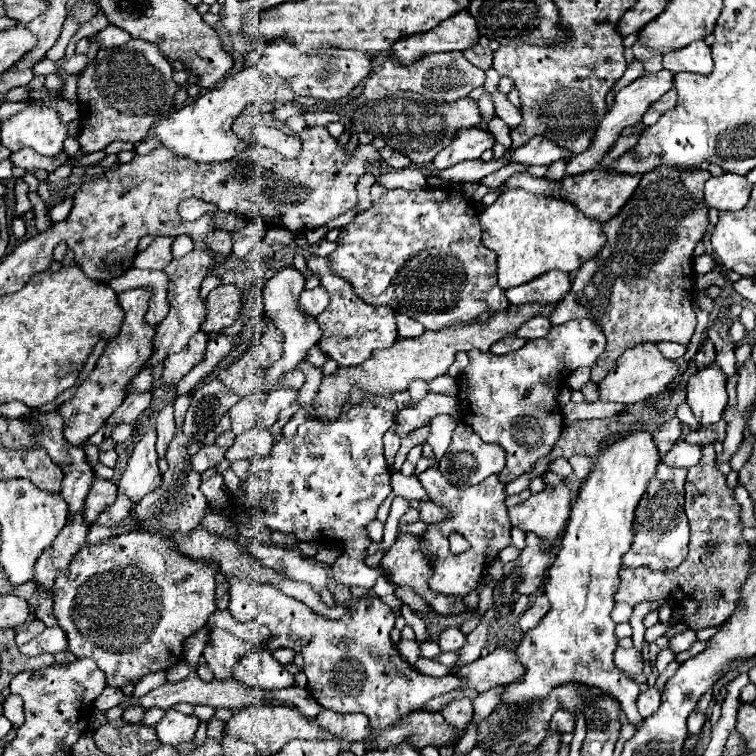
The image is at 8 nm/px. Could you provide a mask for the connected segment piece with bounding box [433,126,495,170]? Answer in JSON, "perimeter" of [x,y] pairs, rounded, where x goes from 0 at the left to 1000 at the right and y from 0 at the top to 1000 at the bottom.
{"perimeter":[[[628,167],[628,172],[607,172],[597,190],[575,206],[573,217],[581,225],[589,225],[610,212],[631,212],[642,198],[652,196],[652,190],[655,183],[647,172],[639,172],[634,167]]]}

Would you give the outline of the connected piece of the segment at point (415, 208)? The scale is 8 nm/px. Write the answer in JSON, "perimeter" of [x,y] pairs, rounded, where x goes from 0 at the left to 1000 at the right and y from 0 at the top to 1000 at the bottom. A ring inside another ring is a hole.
{"perimeter":[[[557,249],[538,254],[515,251],[507,262],[464,296],[448,312],[448,328],[435,336],[438,354],[456,368],[472,392],[493,405],[520,405],[520,410],[549,421],[562,437],[583,437],[599,429],[642,426],[652,413],[671,410],[673,399],[657,376],[657,339],[639,325],[634,280],[623,262],[602,249]]]}

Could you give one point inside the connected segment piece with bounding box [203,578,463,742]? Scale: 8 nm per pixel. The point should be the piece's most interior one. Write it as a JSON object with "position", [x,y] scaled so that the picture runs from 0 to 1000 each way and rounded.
{"position":[507,907]}

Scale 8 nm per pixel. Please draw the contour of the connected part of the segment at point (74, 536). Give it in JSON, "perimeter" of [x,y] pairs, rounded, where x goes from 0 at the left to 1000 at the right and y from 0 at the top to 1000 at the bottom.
{"perimeter":[[[110,677],[99,680],[97,688],[75,706],[73,717],[52,735],[46,746],[46,762],[44,770],[54,783],[67,783],[67,775],[73,772],[73,765],[78,757],[89,754],[94,738],[102,733],[107,722],[112,722],[118,696],[110,690]]]}

